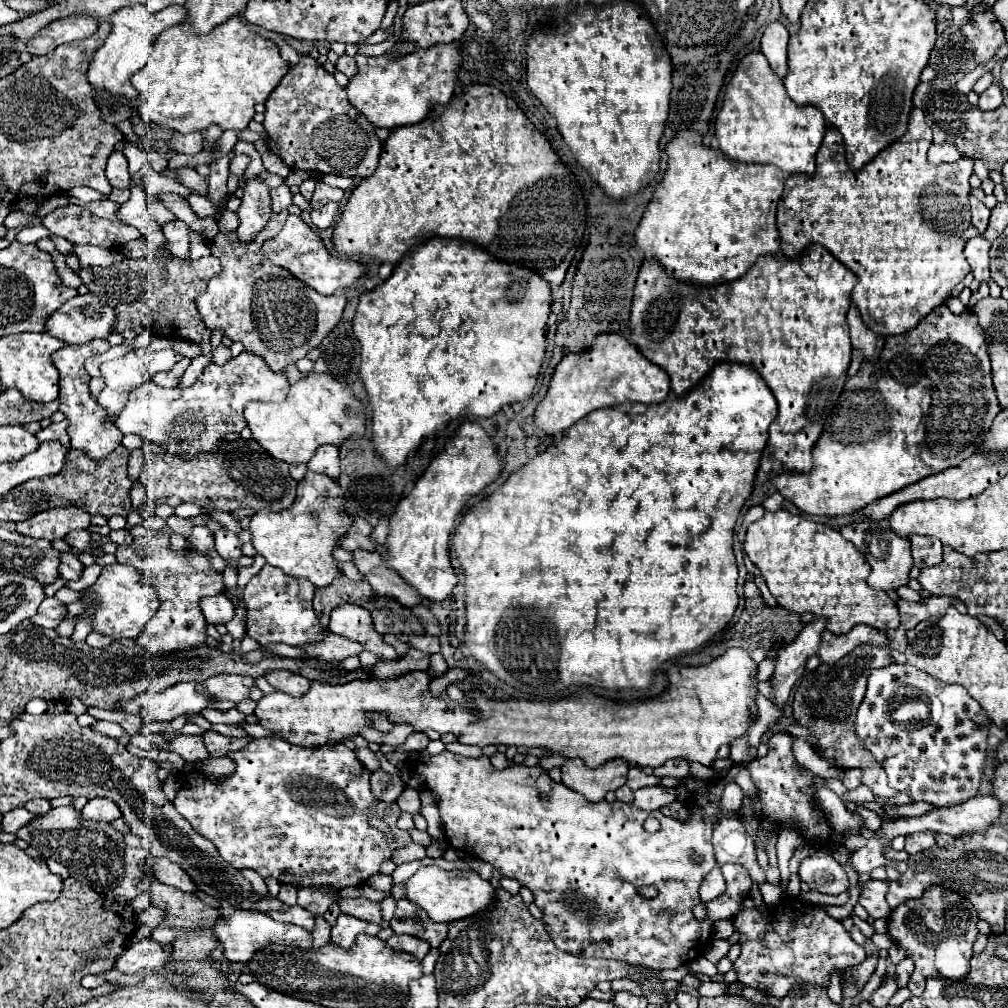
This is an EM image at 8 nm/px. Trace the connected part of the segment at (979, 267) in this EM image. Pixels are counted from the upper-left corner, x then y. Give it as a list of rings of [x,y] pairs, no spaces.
[[[974,236],[966,242],[966,248],[964,248],[964,256],[972,268],[972,274],[978,282],[986,282],[990,278],[990,242],[982,236]]]

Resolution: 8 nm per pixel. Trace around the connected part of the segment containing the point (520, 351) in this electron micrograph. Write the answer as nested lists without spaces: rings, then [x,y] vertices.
[[[432,238],[420,246],[414,246],[406,258],[394,268],[392,276],[384,280],[380,286],[370,290],[368,294],[360,296],[358,310],[354,316],[354,334],[360,342],[360,354],[362,354],[362,364],[360,364],[360,382],[364,384],[364,390],[368,394],[368,402],[372,408],[372,444],[378,454],[378,458],[384,462],[386,468],[394,470],[406,462],[406,458],[418,450],[428,438],[436,436],[440,428],[448,426],[452,420],[462,418],[462,416],[478,416],[478,418],[490,418],[494,416],[504,404],[512,402],[522,402],[526,400],[538,380],[540,366],[544,360],[546,352],[546,342],[544,342],[544,328],[546,320],[550,314],[550,288],[546,280],[540,276],[534,276],[526,268],[518,268],[514,264],[502,264],[500,260],[492,258],[488,252],[482,252],[482,248],[474,244],[466,244],[462,240],[450,238]]]

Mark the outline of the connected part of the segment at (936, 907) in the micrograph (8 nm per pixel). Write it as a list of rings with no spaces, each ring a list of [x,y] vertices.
[[[934,884],[928,886],[920,898],[906,900],[900,904],[888,920],[888,934],[896,944],[906,948],[906,954],[914,960],[914,972],[910,976],[908,988],[912,996],[920,996],[924,990],[924,980],[930,976],[962,978],[966,974],[968,962],[972,958],[972,944],[978,938],[978,912],[954,890],[944,890]]]

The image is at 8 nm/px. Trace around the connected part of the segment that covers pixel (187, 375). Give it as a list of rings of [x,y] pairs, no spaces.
[[[203,355],[197,356],[196,358],[192,359],[190,365],[182,376],[180,386],[189,387],[194,384],[194,382],[196,382],[196,380],[202,374],[204,368],[210,363],[210,361],[210,359]]]

